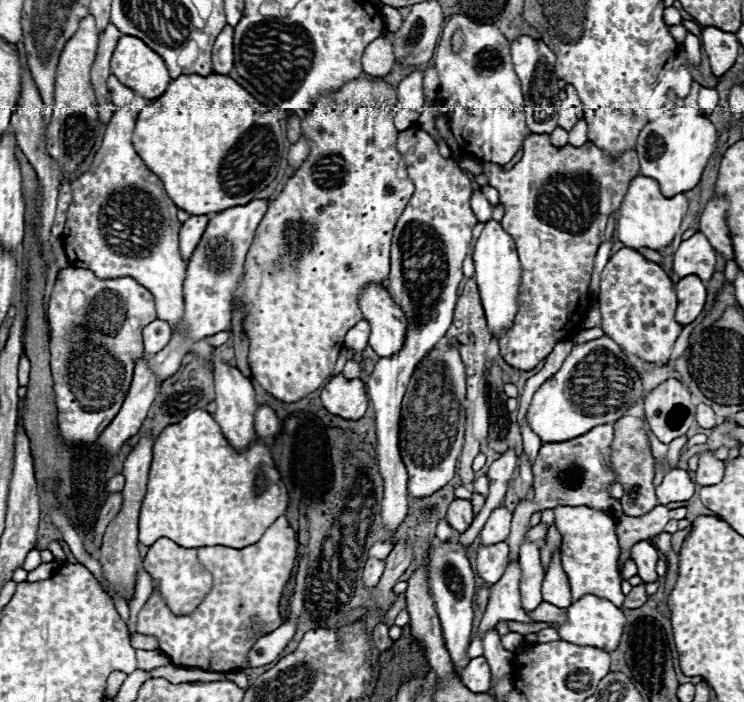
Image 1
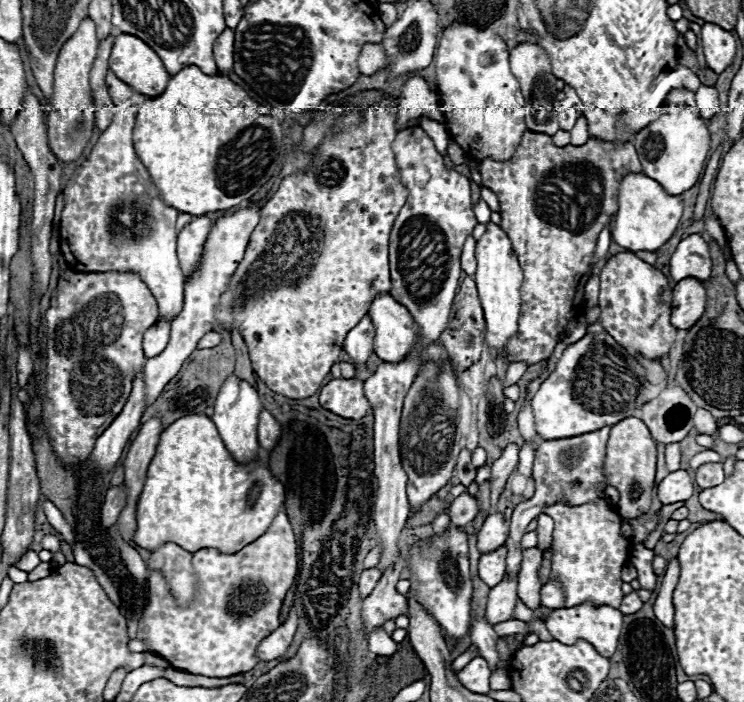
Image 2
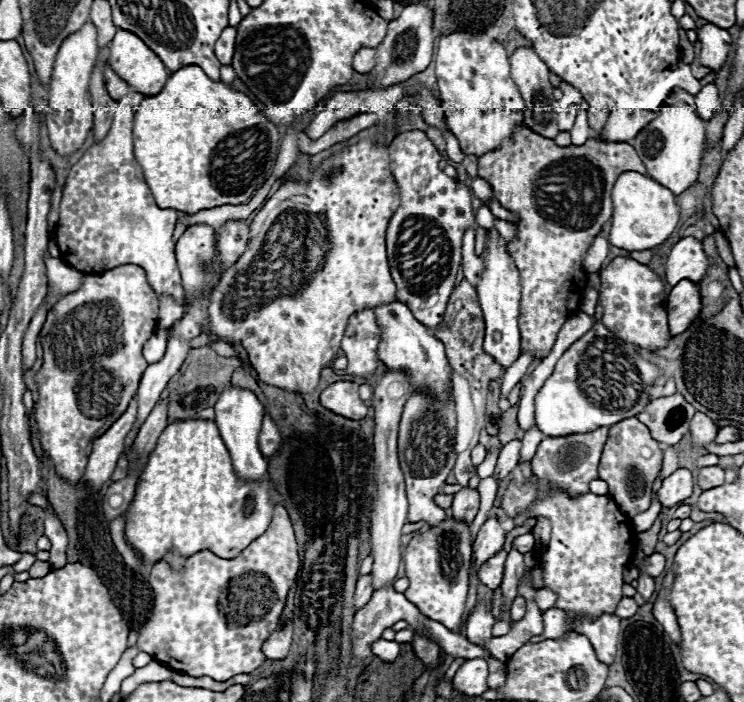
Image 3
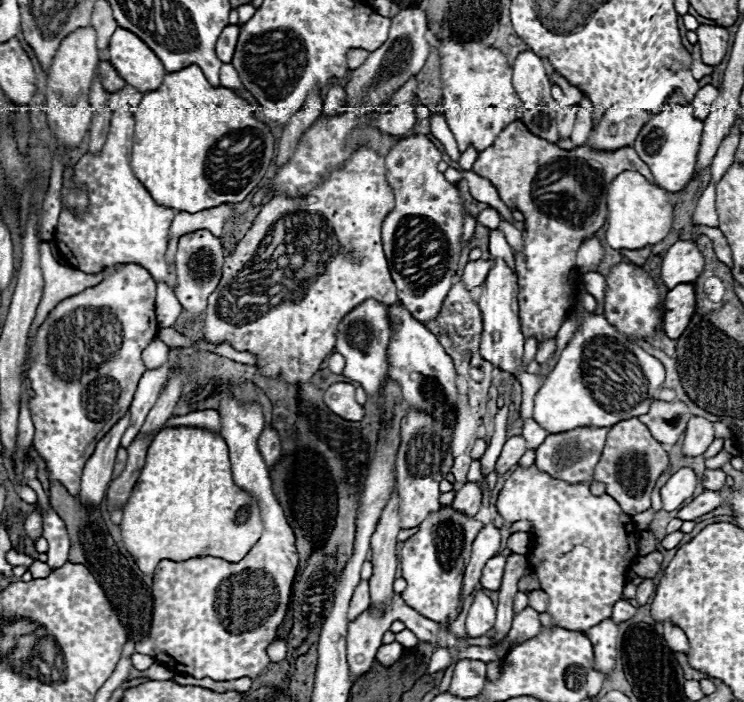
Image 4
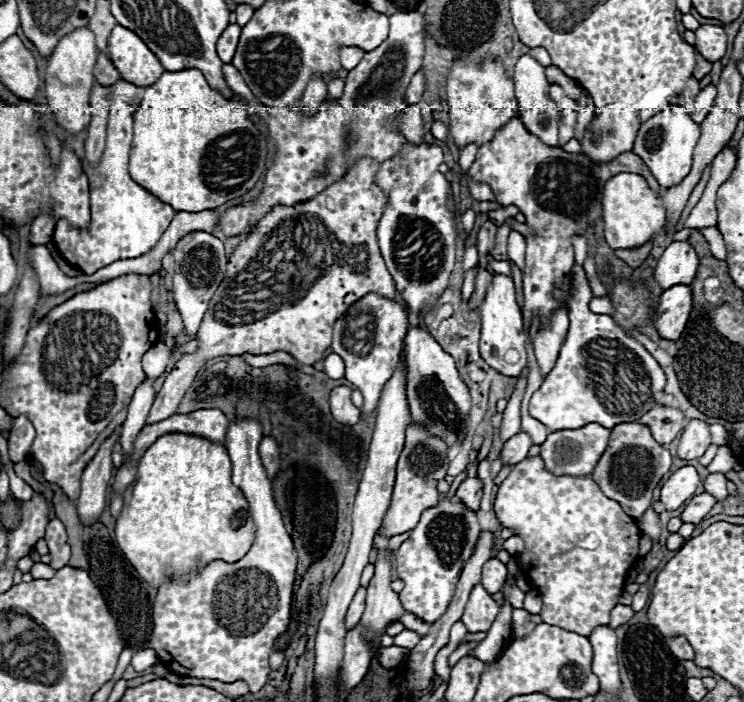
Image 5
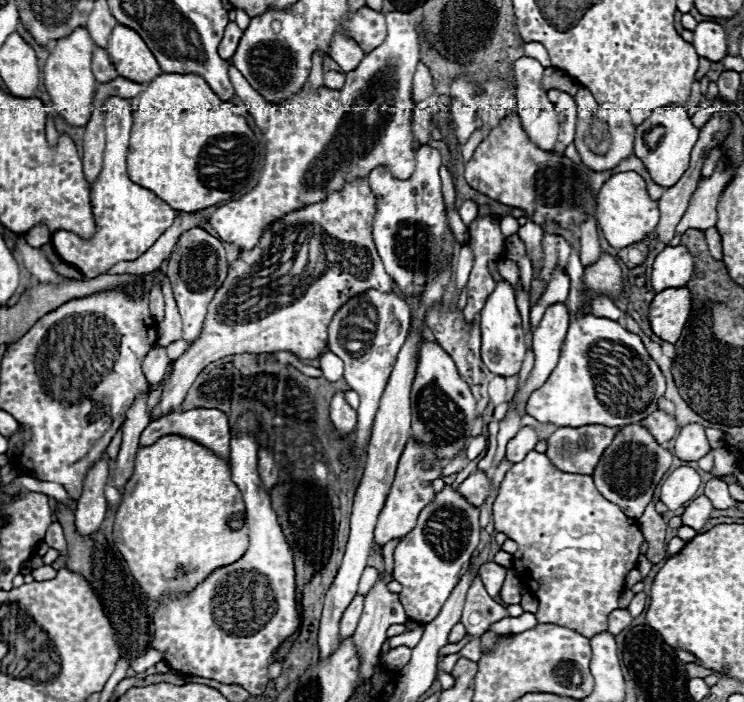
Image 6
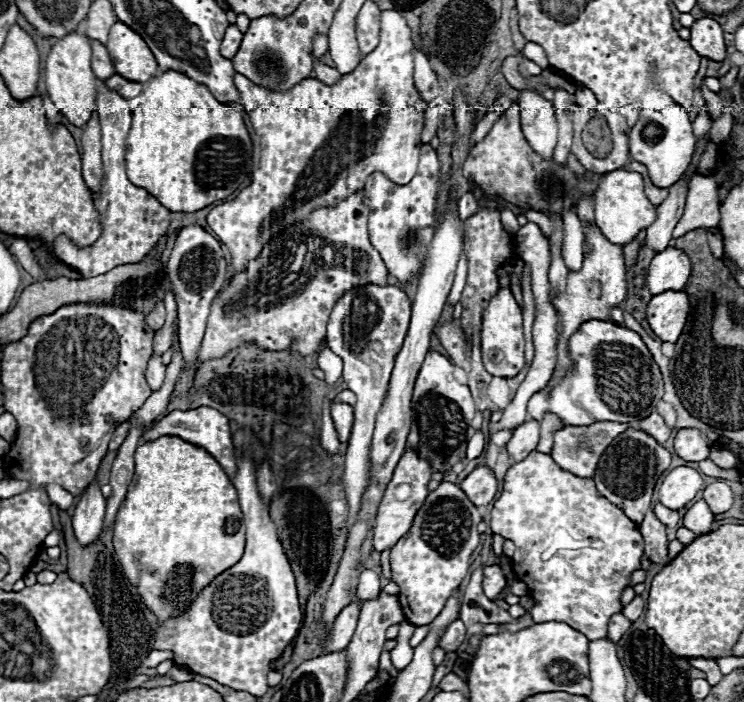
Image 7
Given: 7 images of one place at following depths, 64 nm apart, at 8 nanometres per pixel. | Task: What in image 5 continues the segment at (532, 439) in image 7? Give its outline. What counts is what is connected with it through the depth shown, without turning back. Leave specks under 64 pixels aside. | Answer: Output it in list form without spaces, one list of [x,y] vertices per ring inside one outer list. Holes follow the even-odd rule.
[[[518,432],[518,434],[512,436],[508,442],[504,442],[504,448],[502,448],[502,464],[504,464],[504,466],[518,464],[520,460],[526,458],[530,446],[532,446],[530,436],[528,436],[526,432]]]

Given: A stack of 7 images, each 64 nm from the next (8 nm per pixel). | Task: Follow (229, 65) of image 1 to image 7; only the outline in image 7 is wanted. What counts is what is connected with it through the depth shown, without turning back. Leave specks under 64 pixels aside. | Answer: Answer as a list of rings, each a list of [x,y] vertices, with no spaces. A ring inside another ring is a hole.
[[[230,24],[226,28],[226,34],[224,34],[224,40],[222,40],[222,46],[220,46],[220,54],[224,58],[232,58],[238,52],[240,42],[242,42],[242,32],[238,30],[236,24]]]

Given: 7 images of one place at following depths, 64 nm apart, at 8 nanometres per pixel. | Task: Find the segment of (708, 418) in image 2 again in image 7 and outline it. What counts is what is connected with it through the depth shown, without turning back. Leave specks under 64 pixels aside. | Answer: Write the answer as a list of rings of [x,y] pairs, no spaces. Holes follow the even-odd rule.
[[[698,428],[678,430],[674,448],[676,448],[676,454],[686,462],[700,462],[700,460],[706,460],[710,454],[710,446]]]

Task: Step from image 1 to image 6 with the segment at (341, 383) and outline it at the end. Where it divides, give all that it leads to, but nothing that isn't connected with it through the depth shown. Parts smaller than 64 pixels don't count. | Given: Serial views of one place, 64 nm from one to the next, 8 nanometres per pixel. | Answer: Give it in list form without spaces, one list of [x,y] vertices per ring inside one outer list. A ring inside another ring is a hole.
[[[336,392],[332,402],[330,402],[330,418],[336,424],[336,428],[342,432],[342,436],[346,436],[348,432],[352,432],[356,428],[356,410],[346,402],[344,392]]]

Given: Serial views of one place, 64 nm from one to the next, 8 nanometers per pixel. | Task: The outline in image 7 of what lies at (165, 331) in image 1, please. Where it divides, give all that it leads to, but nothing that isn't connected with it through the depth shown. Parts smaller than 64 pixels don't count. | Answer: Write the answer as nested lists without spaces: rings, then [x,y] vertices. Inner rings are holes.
[[[152,354],[152,358],[148,360],[148,366],[146,366],[146,380],[150,384],[152,390],[158,390],[164,382],[164,362],[162,362],[162,356],[160,354]]]

